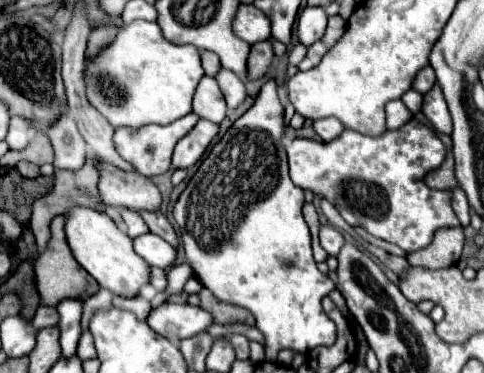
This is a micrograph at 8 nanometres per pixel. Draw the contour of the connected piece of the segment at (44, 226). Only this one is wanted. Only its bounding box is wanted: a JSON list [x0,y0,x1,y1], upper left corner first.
[30,158,102,252]

